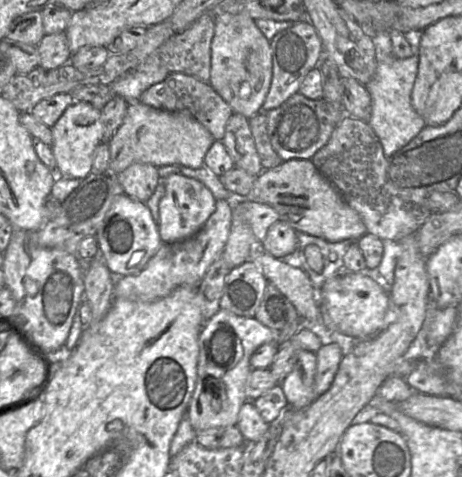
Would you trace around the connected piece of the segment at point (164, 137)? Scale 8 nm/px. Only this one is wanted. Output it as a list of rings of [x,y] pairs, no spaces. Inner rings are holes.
[[[141,102],[130,103],[122,124],[108,141],[108,173],[117,175],[133,163],[148,163],[156,167],[182,165],[200,168],[214,141],[207,128],[187,110],[172,112],[156,109]]]

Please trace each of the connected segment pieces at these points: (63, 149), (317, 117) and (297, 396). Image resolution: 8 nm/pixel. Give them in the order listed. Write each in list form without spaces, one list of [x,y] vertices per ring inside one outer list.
[[[74,101],[51,127],[51,150],[56,160],[56,168],[62,177],[84,179],[91,173],[93,152],[103,141],[100,114],[101,110],[91,103]]]
[[[297,92],[277,108],[266,112],[268,136],[273,149],[283,161],[312,159],[313,155],[329,141],[334,129],[345,116],[341,104],[324,98],[309,99]]]
[[[296,352],[293,369],[281,382],[289,407],[303,409],[317,398],[314,385],[316,369],[317,357],[314,352]]]

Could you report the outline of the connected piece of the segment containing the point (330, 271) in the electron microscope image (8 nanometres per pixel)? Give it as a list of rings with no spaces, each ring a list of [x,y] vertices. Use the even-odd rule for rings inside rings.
[[[297,232],[299,261],[312,282],[313,287],[319,291],[322,285],[330,278],[344,271],[344,255],[348,248],[357,243],[354,239],[346,239],[340,242],[329,242],[320,237],[312,236],[304,232]],[[308,245],[319,247],[323,257],[323,270],[315,272],[305,258],[304,250]]]

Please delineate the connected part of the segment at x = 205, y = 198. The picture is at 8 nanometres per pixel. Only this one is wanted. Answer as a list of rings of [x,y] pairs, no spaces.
[[[171,174],[162,179],[165,192],[159,202],[162,243],[172,243],[194,236],[215,211],[216,199],[212,192],[199,180],[182,174]]]

